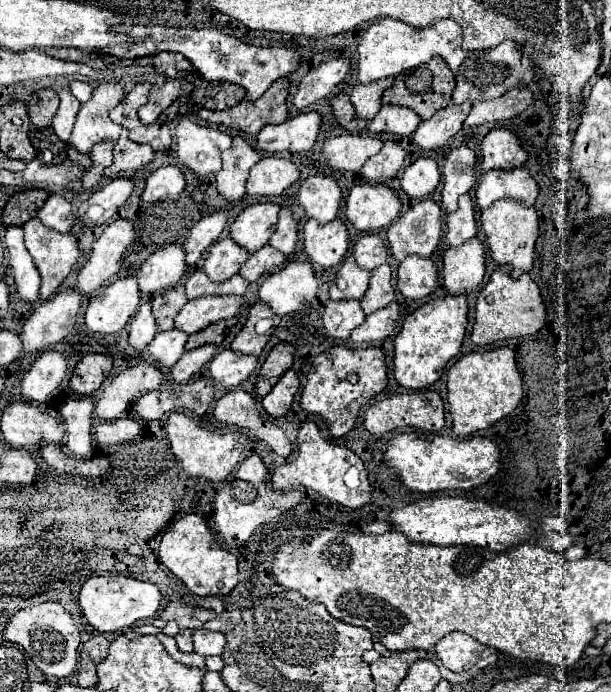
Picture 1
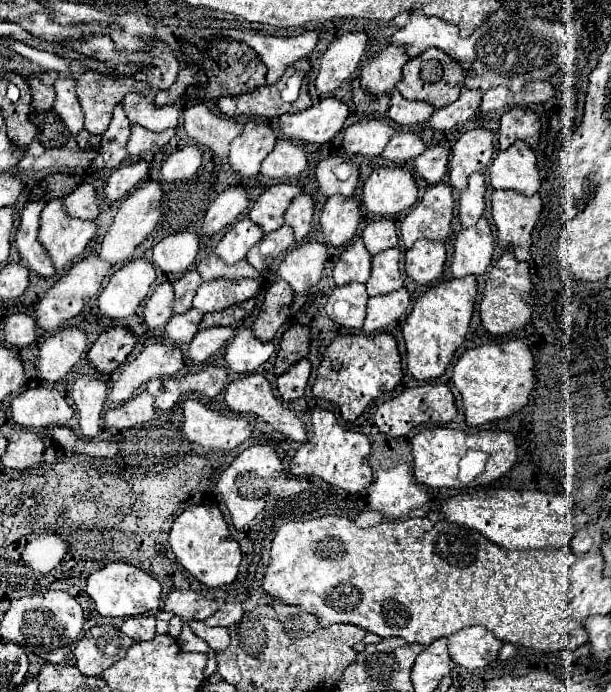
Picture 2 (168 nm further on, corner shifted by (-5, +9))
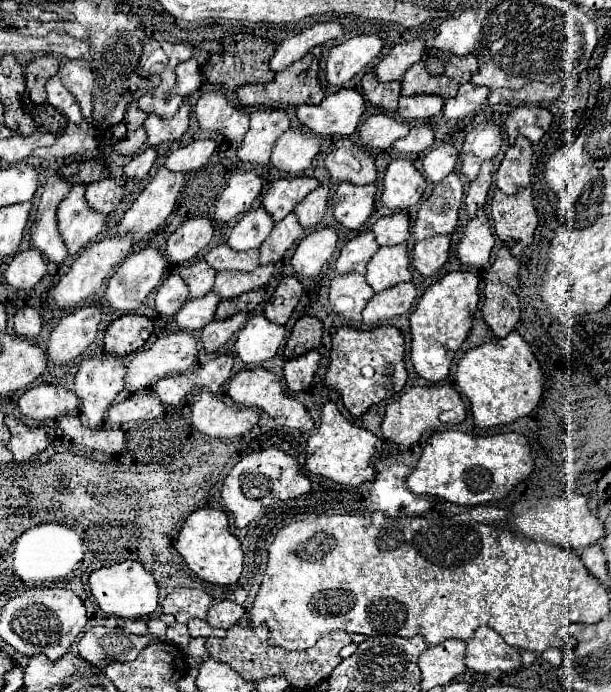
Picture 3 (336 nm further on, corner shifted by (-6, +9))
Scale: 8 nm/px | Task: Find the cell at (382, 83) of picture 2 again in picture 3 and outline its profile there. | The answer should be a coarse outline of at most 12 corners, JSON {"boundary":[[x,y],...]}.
{"boundary":[[421,39],[399,43],[377,63],[381,83],[401,81],[421,59]]}

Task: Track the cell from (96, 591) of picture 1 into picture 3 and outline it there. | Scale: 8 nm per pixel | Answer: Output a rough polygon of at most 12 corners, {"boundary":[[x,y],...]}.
{"boundary":[[139,561],[93,571],[89,587],[107,615],[157,609],[157,583]]}

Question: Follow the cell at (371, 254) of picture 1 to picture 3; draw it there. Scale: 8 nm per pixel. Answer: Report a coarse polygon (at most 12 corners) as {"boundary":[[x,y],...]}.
{"boundary":[[393,213],[371,229],[379,245],[409,239],[409,217]]}

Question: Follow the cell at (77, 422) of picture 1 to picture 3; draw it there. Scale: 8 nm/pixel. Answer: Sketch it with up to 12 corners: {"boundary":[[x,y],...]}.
{"boundary":[[119,357],[81,363],[73,391],[89,427],[125,387]]}

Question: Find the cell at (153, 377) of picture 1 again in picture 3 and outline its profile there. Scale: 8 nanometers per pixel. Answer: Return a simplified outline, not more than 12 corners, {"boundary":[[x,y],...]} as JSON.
{"boundary":[[191,333],[165,335],[127,363],[125,387],[145,389],[193,365]]}

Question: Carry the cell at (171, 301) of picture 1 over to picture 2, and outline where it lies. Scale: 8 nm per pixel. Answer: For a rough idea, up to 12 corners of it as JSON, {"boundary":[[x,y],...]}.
{"boundary":[[190,269],[176,279],[176,301],[172,311],[184,313],[192,307],[192,299],[202,277]]}

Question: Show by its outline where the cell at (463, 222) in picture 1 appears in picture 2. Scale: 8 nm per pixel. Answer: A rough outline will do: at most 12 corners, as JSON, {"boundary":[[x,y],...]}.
{"boundary":[[472,173],[460,195],[462,227],[484,213],[484,173]]}

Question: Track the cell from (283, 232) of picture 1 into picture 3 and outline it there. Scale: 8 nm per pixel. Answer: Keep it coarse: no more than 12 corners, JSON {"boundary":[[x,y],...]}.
{"boundary":[[321,185],[297,203],[303,229],[323,219],[329,189]]}

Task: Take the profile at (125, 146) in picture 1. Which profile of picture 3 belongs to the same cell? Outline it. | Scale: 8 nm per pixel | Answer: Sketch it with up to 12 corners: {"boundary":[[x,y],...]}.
{"boundary":[[183,103],[171,119],[145,119],[147,147],[177,141],[189,127],[191,107]]}

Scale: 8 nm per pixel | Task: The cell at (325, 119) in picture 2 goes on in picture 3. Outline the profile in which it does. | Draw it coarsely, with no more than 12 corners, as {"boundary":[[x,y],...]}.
{"boundary":[[355,89],[299,105],[299,123],[315,135],[351,135],[363,111]]}

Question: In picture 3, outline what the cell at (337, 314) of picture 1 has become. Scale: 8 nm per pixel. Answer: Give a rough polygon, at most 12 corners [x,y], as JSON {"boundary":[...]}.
{"boundary":[[347,273],[331,281],[329,305],[353,327],[375,295],[363,275]]}

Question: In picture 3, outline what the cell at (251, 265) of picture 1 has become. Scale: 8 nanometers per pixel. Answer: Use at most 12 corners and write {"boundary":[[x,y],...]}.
{"boundary":[[297,217],[275,223],[259,247],[259,265],[281,261],[303,237]]}

